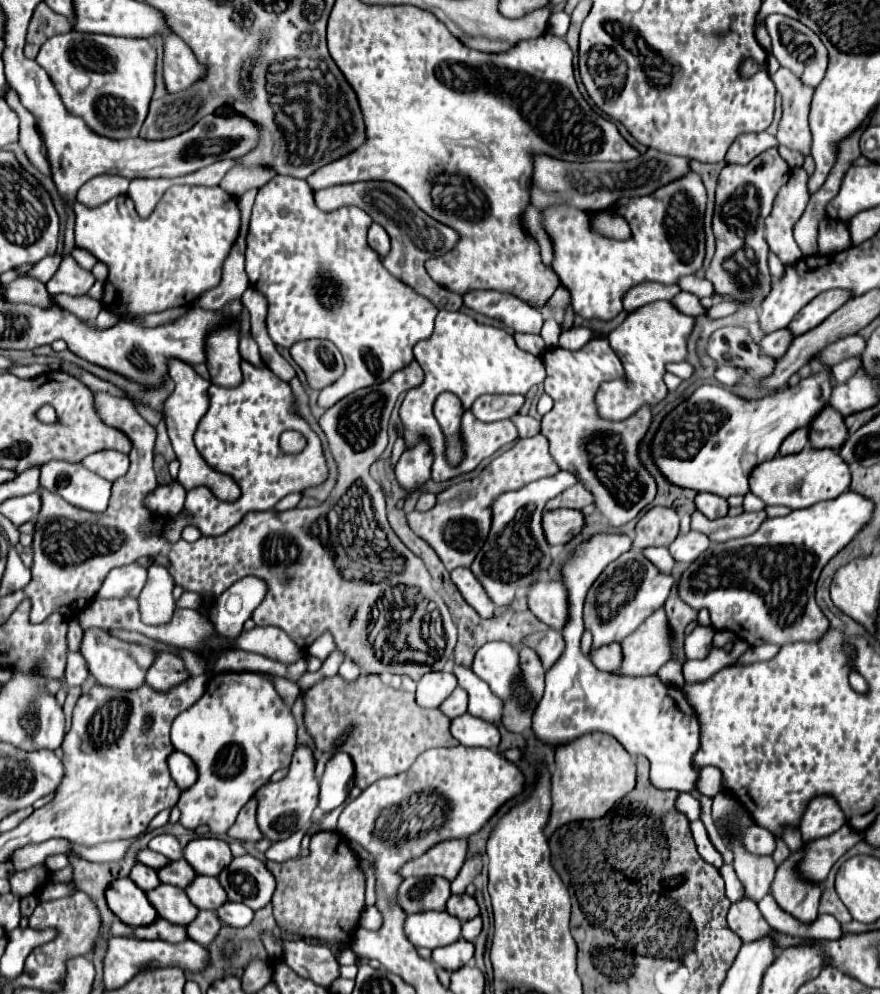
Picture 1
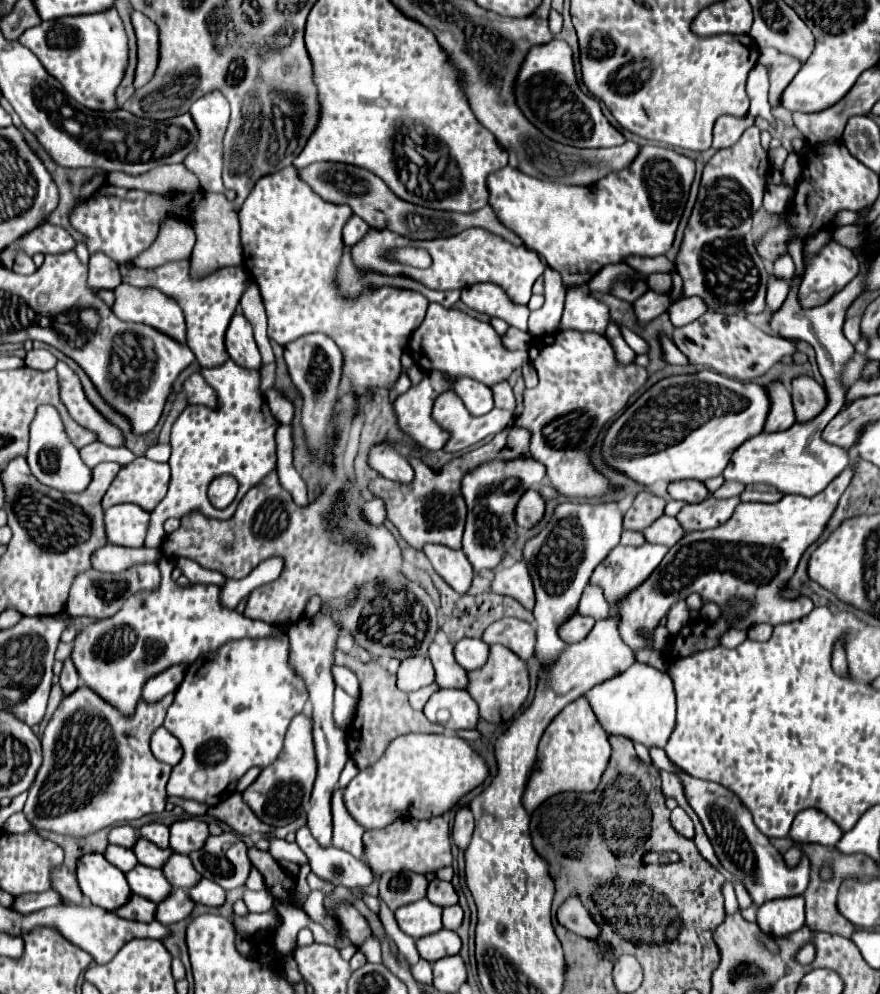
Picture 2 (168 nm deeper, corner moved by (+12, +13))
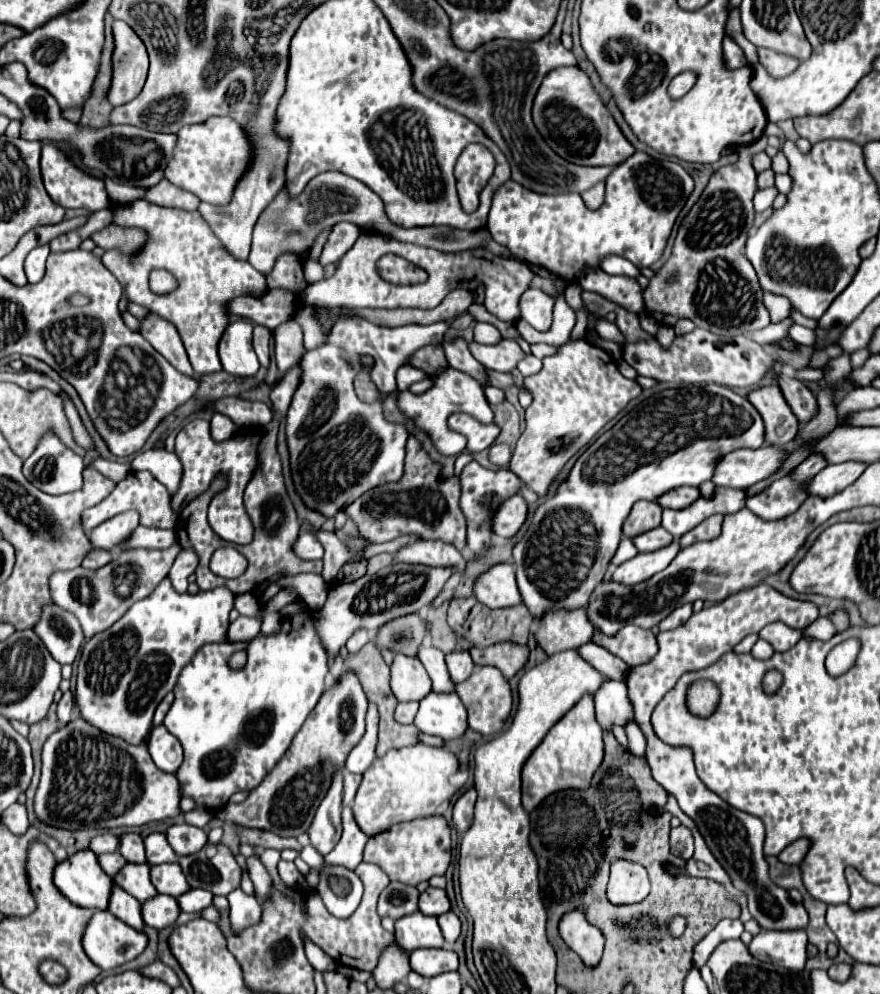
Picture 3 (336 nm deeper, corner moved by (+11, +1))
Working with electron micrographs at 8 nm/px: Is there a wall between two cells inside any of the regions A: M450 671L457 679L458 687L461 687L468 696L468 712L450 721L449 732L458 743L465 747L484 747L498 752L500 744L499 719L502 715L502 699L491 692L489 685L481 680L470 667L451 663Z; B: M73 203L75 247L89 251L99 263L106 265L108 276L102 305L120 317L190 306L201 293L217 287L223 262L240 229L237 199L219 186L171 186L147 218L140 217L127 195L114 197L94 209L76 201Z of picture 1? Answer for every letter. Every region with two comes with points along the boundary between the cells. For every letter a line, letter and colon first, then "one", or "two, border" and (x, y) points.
A: two, border (468, 712), (483, 718), (498, 724)
B: one

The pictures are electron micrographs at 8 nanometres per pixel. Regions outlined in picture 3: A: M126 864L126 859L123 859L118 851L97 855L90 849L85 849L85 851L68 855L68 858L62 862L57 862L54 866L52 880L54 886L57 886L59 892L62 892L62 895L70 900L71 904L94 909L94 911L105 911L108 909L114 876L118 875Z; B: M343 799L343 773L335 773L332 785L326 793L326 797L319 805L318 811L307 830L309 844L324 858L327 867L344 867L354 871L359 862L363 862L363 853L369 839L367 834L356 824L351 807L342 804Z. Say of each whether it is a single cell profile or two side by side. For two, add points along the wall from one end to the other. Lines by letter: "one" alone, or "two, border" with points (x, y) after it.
A: two, border (97, 855), (96, 859), (100, 867), (112, 879)
B: two, border (343, 807), (340, 812), (342, 830), (339, 839), (323, 857)

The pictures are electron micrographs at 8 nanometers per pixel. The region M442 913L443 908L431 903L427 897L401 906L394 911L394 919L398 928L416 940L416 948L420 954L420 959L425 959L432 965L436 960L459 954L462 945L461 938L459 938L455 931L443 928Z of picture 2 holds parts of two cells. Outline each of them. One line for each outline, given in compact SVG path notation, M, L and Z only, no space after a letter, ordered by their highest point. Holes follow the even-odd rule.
M427 897L394 911L394 919L401 931L413 938L423 938L443 929L443 908L431 903Z
M443 928L439 932L418 938L416 948L420 959L425 959L433 965L436 960L459 954L461 943L461 938L455 931Z

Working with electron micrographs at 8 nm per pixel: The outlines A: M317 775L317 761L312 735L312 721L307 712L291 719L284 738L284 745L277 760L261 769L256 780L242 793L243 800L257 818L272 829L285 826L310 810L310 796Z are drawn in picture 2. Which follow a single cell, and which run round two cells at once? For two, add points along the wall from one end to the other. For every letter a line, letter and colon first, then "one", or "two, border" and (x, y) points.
A: one

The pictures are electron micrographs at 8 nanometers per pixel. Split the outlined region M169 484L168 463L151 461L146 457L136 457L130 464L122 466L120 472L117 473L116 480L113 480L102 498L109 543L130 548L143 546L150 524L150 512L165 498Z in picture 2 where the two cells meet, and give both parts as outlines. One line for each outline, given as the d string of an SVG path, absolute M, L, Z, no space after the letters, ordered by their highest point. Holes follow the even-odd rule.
M136 457L130 464L121 467L116 480L102 498L102 508L132 503L150 513L165 498L169 484L168 463Z
M122 503L105 509L104 521L110 544L140 548L147 535L150 513L135 504Z

